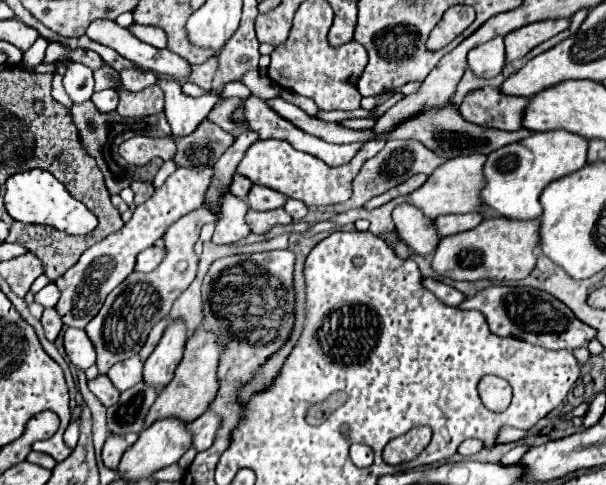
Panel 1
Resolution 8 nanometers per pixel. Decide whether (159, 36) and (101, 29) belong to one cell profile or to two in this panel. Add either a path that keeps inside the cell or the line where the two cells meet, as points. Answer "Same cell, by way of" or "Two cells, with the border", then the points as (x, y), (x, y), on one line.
Two cells, with the border (128, 29), (141, 42), (154, 46), (159, 50), (167, 49)

